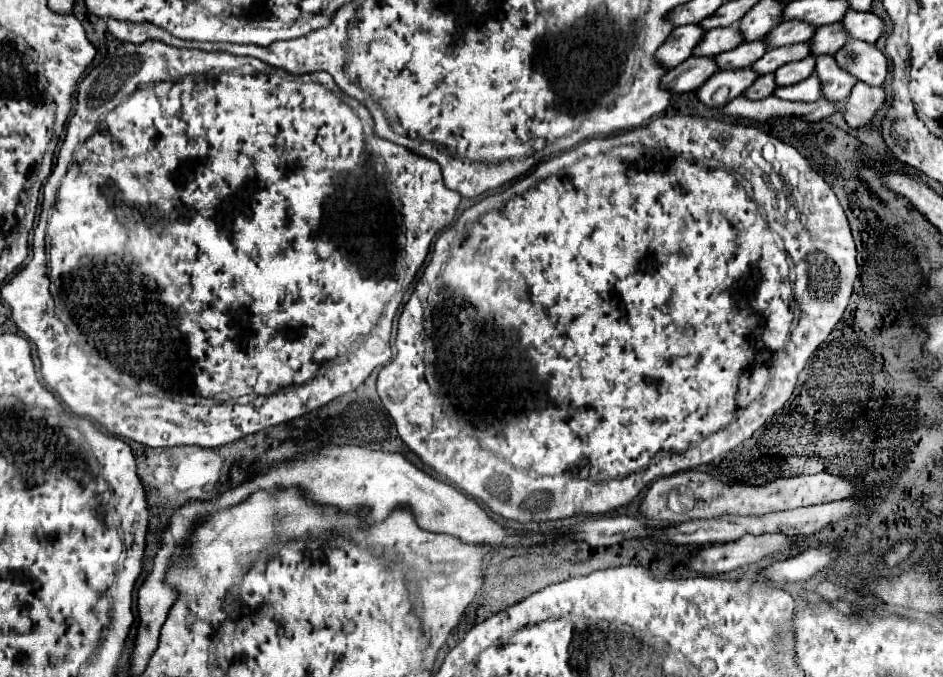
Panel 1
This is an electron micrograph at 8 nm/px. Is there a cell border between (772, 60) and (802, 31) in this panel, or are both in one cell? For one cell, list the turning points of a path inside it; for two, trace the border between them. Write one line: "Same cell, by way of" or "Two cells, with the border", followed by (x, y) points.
Two cells, with the border (769, 47), (777, 48), (778, 46), (787, 46), (811, 41)

